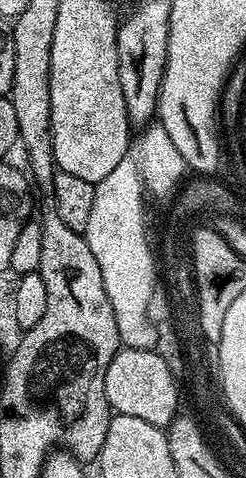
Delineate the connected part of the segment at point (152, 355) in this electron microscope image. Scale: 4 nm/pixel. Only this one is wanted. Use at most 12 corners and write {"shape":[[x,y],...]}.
{"shape":[[122,346],[104,374],[117,415],[169,427],[180,385],[161,351]]}

